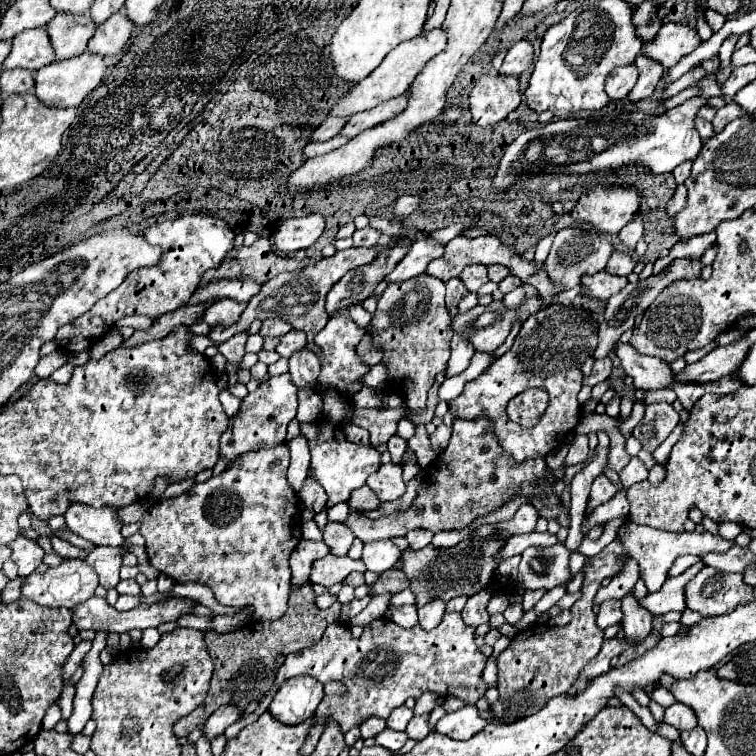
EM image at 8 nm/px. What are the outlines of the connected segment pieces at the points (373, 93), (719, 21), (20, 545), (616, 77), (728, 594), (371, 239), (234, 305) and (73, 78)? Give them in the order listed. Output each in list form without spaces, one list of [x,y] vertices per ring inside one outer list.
[[[433,29],[431,33],[423,35],[423,37],[415,37],[411,41],[403,41],[399,43],[383,61],[381,65],[367,75],[365,79],[361,79],[343,99],[339,99],[339,103],[335,103],[329,111],[329,117],[351,117],[359,111],[367,111],[379,103],[385,103],[393,97],[399,97],[407,91],[407,87],[411,85],[411,81],[415,79],[415,75],[421,71],[421,67],[435,57],[439,51],[445,49],[445,35],[441,29]]]
[[[709,8],[705,11],[704,15],[705,20],[713,29],[713,33],[719,31],[719,29],[721,29],[721,27],[725,24],[727,20],[725,16]]]
[[[17,537],[15,541],[9,543],[9,547],[13,551],[11,561],[17,563],[21,577],[31,575],[41,565],[43,555],[45,555],[45,551],[35,541],[31,541],[27,537]]]
[[[633,65],[617,67],[605,81],[605,93],[609,95],[609,99],[623,99],[625,95],[631,93],[635,81],[637,81],[637,71]]]
[[[707,565],[695,575],[695,579],[691,579],[687,583],[685,597],[687,597],[687,607],[691,611],[697,611],[703,617],[723,615],[727,611],[733,611],[737,605],[747,605],[747,603],[755,601],[753,587],[743,581],[743,575],[741,573],[723,573],[719,569],[707,567]]]
[[[365,227],[365,229],[353,233],[353,245],[355,245],[355,247],[373,247],[373,245],[377,245],[379,235],[381,235],[381,233],[379,233],[377,229]]]
[[[219,299],[207,309],[207,315],[203,317],[203,321],[209,323],[211,327],[213,325],[229,327],[229,325],[237,323],[243,309],[245,309],[245,303],[239,303],[239,301],[233,301],[233,299]]]
[[[85,51],[83,55],[77,55],[75,59],[67,59],[63,63],[51,63],[51,65],[37,71],[35,97],[39,101],[43,101],[47,107],[57,107],[57,109],[77,107],[101,83],[105,69],[107,67],[105,67],[103,57],[91,55],[89,51]]]

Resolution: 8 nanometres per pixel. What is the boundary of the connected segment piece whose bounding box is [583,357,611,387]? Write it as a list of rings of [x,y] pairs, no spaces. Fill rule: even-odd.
[[[605,357],[605,359],[595,359],[595,363],[593,363],[593,373],[589,375],[589,377],[585,377],[583,381],[585,381],[585,385],[597,385],[599,381],[603,381],[603,379],[607,379],[609,377],[609,373],[611,373],[611,359],[609,357]]]

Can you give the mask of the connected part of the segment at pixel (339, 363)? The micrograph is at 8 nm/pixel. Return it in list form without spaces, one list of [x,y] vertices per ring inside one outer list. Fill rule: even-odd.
[[[339,311],[335,313],[327,325],[315,335],[315,343],[323,349],[323,359],[321,359],[321,377],[319,377],[319,389],[327,389],[327,387],[335,387],[339,389],[339,393],[349,401],[353,397],[355,391],[359,391],[363,385],[359,383],[361,375],[367,373],[367,365],[361,363],[361,359],[355,353],[357,343],[361,341],[361,337],[365,335],[365,329],[357,327],[351,317],[349,311]]]

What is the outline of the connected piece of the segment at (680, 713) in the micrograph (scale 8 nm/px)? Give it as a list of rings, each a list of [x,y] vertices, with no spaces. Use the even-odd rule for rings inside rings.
[[[673,703],[671,707],[665,709],[665,723],[673,725],[675,729],[679,731],[685,731],[685,729],[693,729],[697,725],[697,719],[695,719],[695,713],[683,705],[683,703]]]

